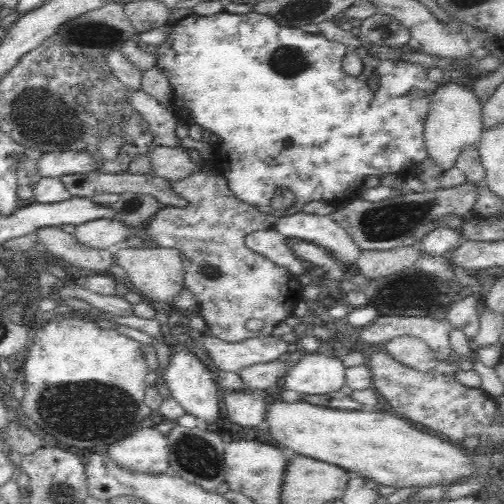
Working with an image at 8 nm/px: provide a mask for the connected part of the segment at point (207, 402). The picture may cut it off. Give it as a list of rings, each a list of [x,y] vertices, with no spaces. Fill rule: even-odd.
[[[189,343],[182,346],[172,346],[172,356],[167,371],[164,374],[164,382],[170,389],[173,400],[184,410],[185,414],[196,418],[198,422],[208,425],[216,425],[220,419],[218,400],[218,387],[212,372],[190,351]]]

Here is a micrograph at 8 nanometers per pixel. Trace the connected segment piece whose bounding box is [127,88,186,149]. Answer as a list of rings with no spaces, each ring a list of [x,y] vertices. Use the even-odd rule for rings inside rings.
[[[141,88],[128,91],[127,95],[128,102],[148,124],[156,146],[186,148],[181,145],[181,138],[176,135],[176,118],[172,107],[162,106]]]

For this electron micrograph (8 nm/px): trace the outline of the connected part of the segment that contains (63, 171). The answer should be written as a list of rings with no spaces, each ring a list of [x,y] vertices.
[[[86,151],[40,153],[36,162],[41,178],[60,178],[67,174],[87,174],[96,171],[96,161]]]

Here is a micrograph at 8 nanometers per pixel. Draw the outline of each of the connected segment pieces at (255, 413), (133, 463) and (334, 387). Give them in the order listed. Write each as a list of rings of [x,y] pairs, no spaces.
[[[254,390],[227,392],[224,408],[228,418],[242,427],[263,426],[268,402],[264,400],[266,394]]]
[[[142,428],[128,438],[114,442],[104,454],[122,471],[161,475],[170,472],[166,435],[154,428]]]
[[[325,350],[304,353],[290,366],[279,386],[286,394],[338,392],[345,385],[345,370],[343,362],[337,357],[328,358]]]

